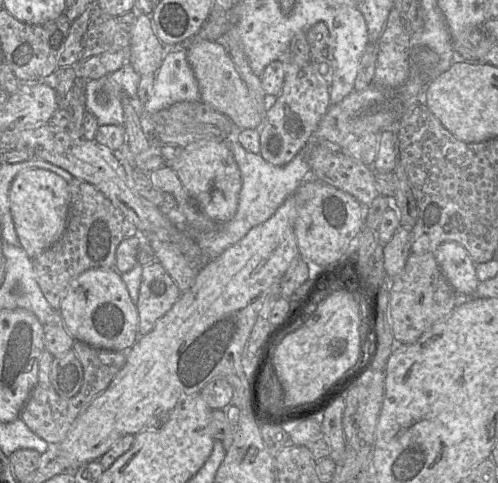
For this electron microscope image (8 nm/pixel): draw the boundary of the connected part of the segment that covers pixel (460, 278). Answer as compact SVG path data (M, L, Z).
M454 241L444 242L437 247L434 256L445 279L456 293L472 295L476 291L480 282L476 264L462 245Z

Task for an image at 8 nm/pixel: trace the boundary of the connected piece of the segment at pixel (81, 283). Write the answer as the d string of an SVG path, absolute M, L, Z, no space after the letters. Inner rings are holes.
M91 268L72 280L59 309L64 326L76 340L101 349L128 352L139 339L139 314L115 268Z

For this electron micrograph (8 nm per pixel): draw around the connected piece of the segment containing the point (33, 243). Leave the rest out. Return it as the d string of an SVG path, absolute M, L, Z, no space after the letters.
M46 169L19 172L9 190L9 205L19 245L33 259L56 243L68 222L69 184L61 176Z

